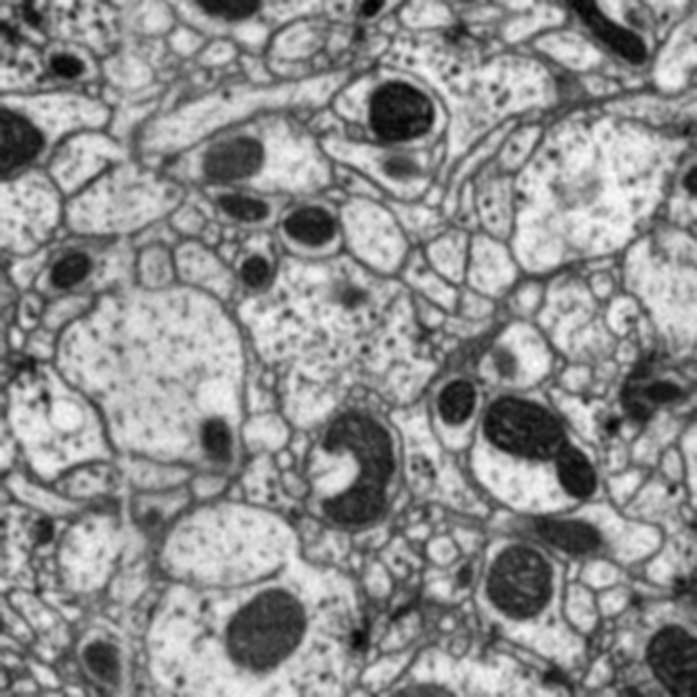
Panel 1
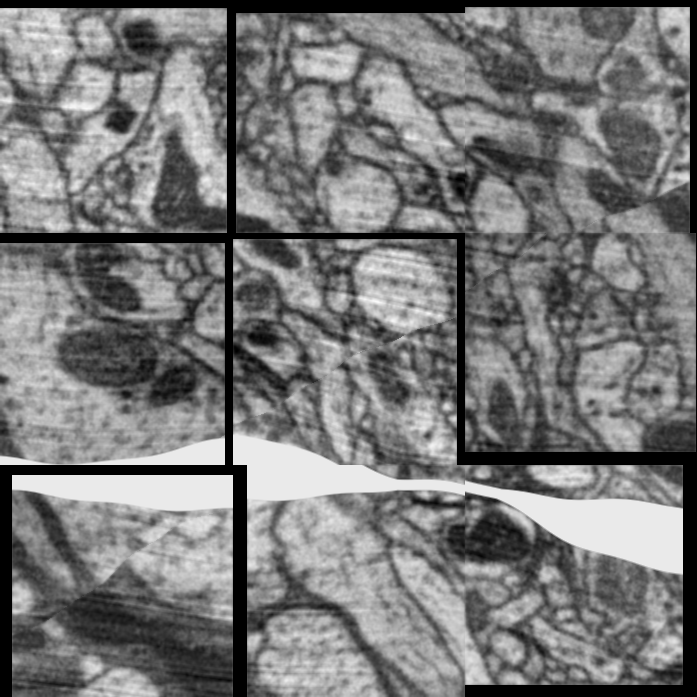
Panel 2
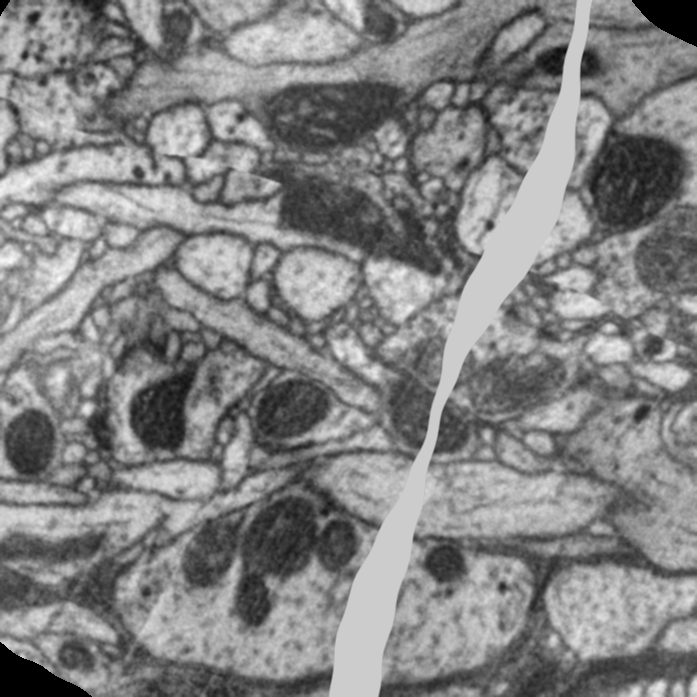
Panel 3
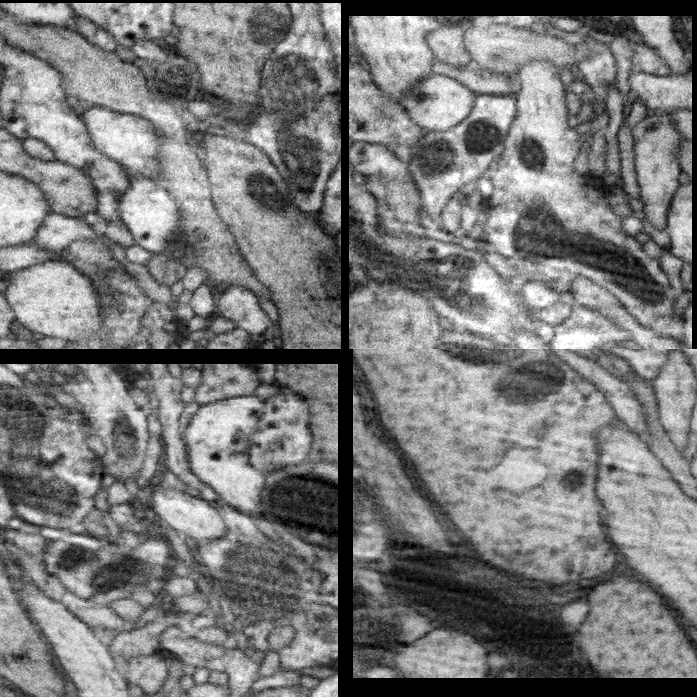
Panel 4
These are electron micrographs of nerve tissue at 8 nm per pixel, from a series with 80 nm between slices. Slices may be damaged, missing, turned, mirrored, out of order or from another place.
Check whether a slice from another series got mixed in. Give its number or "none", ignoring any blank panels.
1

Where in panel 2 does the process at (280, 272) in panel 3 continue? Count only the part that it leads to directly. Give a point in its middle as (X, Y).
(405, 292)

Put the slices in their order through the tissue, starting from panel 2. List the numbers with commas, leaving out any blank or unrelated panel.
2, 4, 3

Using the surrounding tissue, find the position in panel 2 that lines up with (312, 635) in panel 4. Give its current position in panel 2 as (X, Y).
(668, 640)

